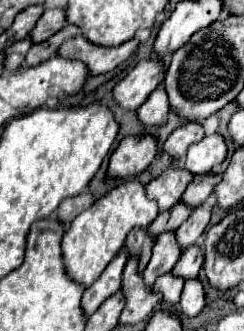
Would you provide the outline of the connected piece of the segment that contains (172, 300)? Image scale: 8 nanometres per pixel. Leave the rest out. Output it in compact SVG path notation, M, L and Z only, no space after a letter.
M170 273L158 277L156 281L156 289L162 293L162 301L168 305L176 305L182 293L182 285L184 281L178 281L178 277L170 277Z

